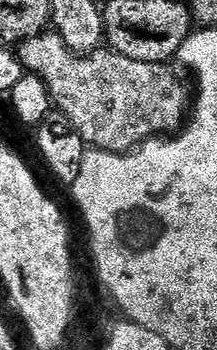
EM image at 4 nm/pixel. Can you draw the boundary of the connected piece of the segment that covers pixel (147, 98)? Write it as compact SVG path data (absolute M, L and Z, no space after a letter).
M44 31L37 34L36 37L29 38L28 41L22 42L18 46L17 56L19 62L22 63L24 70L28 74L40 77L45 82L47 89L51 93L51 100L56 110L60 109L61 112L67 116L67 121L72 125L73 128L79 132L78 140L84 141L87 147L91 149L103 149L106 153L129 153L132 149L140 146L145 141L151 140L152 137L158 137L160 135L174 135L183 128L188 116L189 110L193 104L193 89L190 84L186 85L177 74L174 73L170 68L172 67L167 63L145 63L144 61L138 61L137 59L129 59L125 55L116 53L107 47L100 47L93 53L86 55L80 55L72 51L68 45L59 38L59 34L54 31Z

